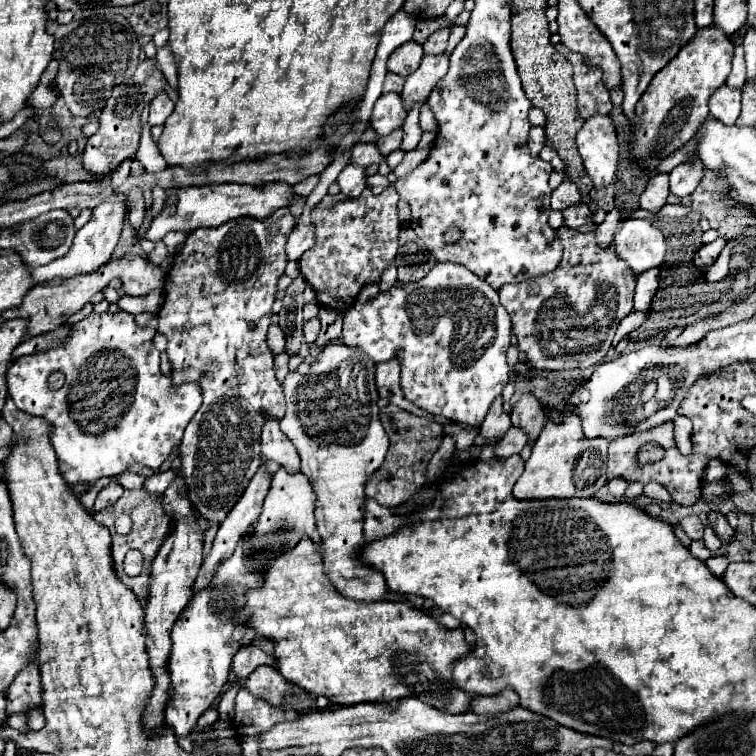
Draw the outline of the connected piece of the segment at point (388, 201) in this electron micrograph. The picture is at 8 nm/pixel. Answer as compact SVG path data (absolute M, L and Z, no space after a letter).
M366 186L358 198L346 198L332 208L314 208L310 212L316 242L302 254L300 272L316 290L318 304L346 310L366 284L380 280L380 274L398 250L398 200L400 196L394 186L382 194L374 194L370 186Z

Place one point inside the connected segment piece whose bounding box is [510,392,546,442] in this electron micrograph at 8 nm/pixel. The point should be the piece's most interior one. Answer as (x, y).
(528, 412)

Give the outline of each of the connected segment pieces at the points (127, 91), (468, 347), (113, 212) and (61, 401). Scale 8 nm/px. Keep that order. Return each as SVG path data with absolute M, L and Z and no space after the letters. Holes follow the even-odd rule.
M146 58L140 62L138 70L130 80L124 80L122 84L114 86L112 96L106 100L106 106L102 108L100 116L100 130L88 138L86 150L84 150L84 168L90 170L96 176L102 176L106 172L112 172L124 158L134 158L140 138L140 116L142 110L168 86L162 70L158 68L154 58Z
M444 262L436 264L436 268L438 266L450 266L450 282L454 282L454 286L430 288L424 280L408 284L396 282L390 290L378 292L378 296L366 302L356 302L344 316L342 342L348 348L362 350L374 362L396 358L402 368L404 398L414 406L430 414L440 414L452 422L480 424L494 398L498 398L510 382L510 368L506 364L506 350L512 338L510 318L498 300L498 290L490 288L482 278L460 264Z
M110 196L104 198L94 210L92 210L92 218L88 220L88 224L84 224L78 232L76 238L72 242L72 248L66 256L62 256L60 260L52 260L46 266L40 268L32 268L32 278L36 284L40 282L48 282L52 278L72 278L76 274L84 274L84 272L94 272L96 268L100 268L102 264L106 264L112 256L112 250L120 238L120 230L122 230L122 222L124 222L124 212L128 210L124 196Z
M92 312L90 316L74 324L74 332L68 344L22 356L8 368L8 392L18 410L32 416L42 416L54 426L50 440L56 450L60 474L70 486L92 486L100 478L116 476L128 470L132 462L158 470L172 448L180 444L186 424L200 406L200 388L196 384L182 384L180 388L176 388L170 376L160 372L160 352L152 342L154 334L154 328L138 326L134 314L130 312ZM54 370L62 370L66 376L66 384L60 392L48 390L46 384L48 374ZM110 410L122 412L110 416Z

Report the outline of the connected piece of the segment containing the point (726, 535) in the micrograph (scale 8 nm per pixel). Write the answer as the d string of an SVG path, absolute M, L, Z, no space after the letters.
M716 512L716 524L714 524L714 530L716 530L716 534L720 534L720 540L730 540L732 534L734 534L734 528L728 524L726 516L720 514L720 512Z

